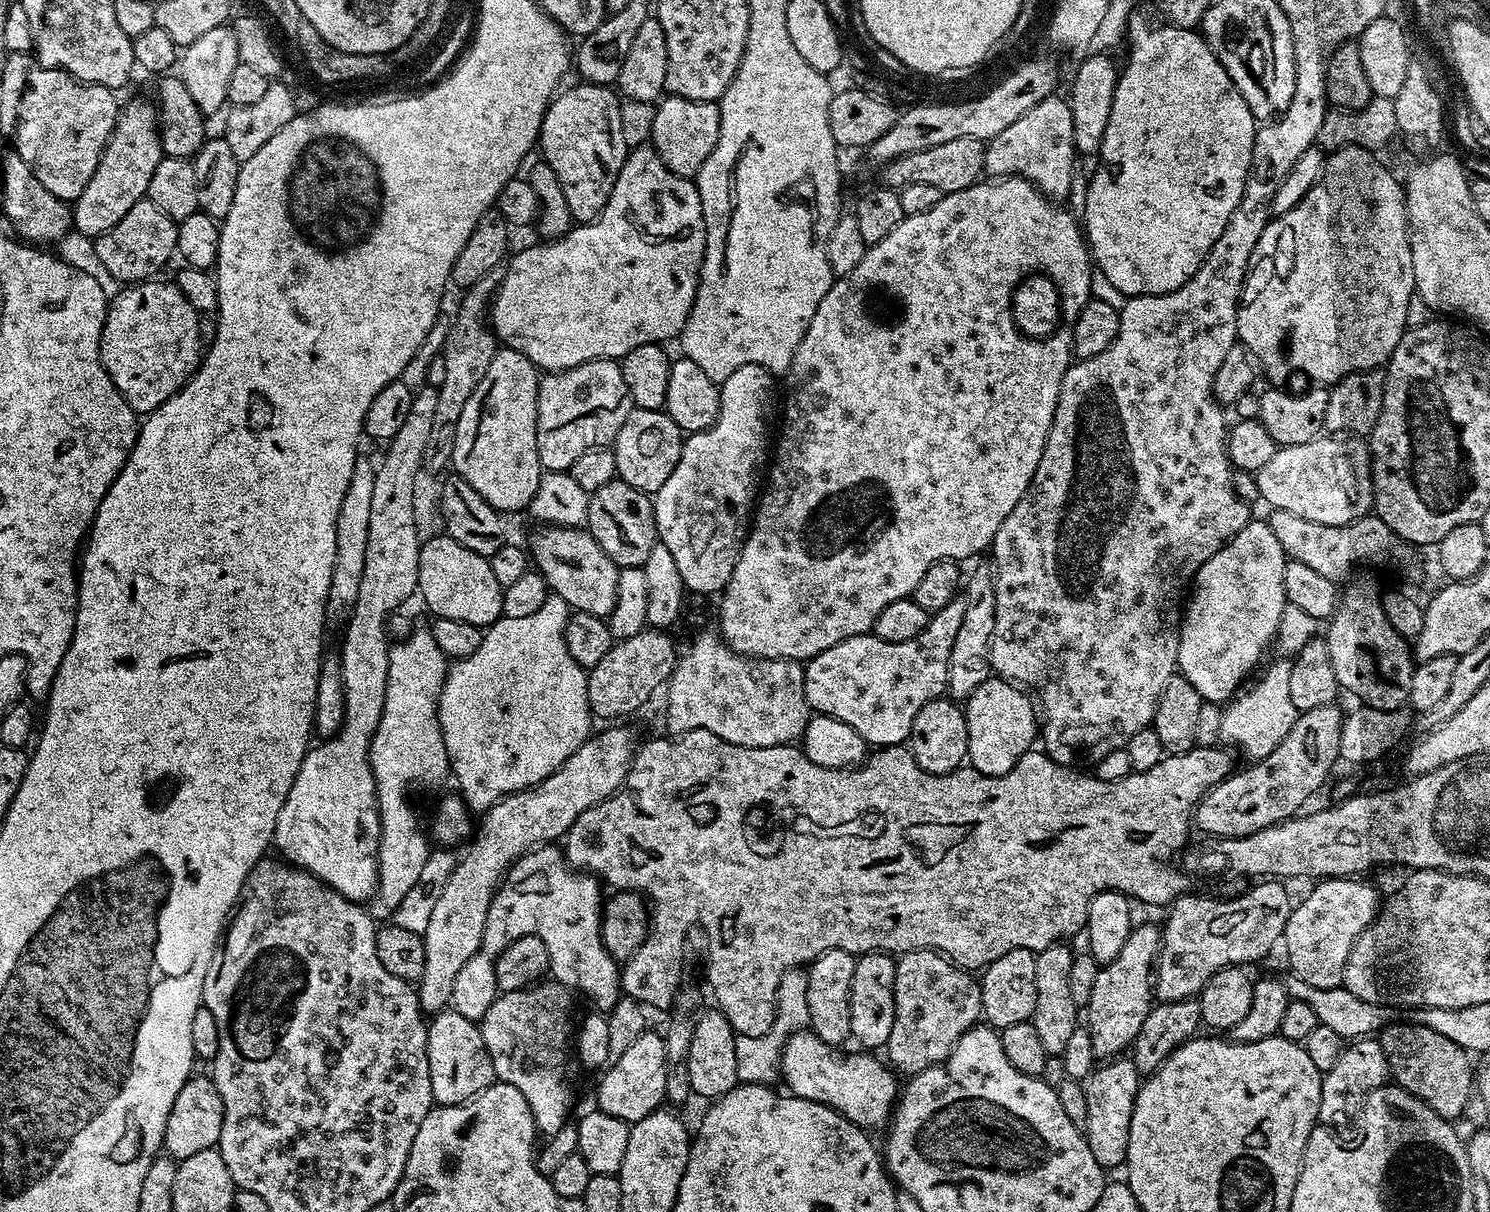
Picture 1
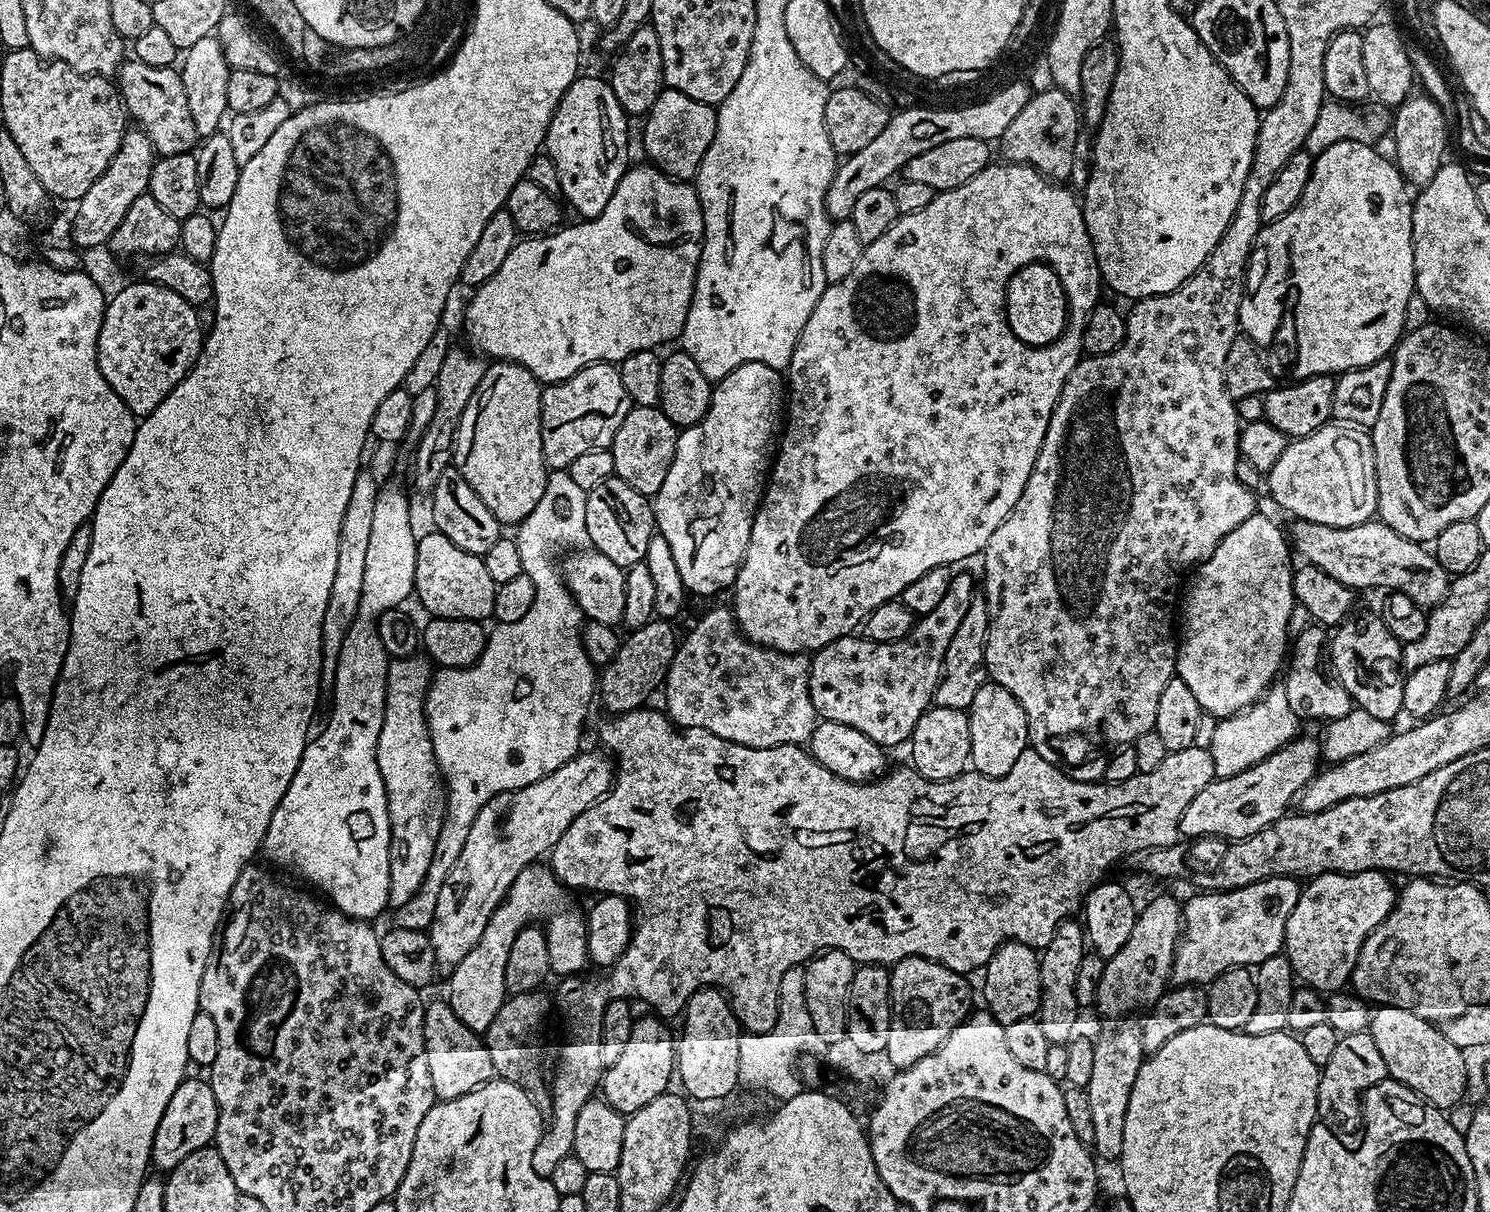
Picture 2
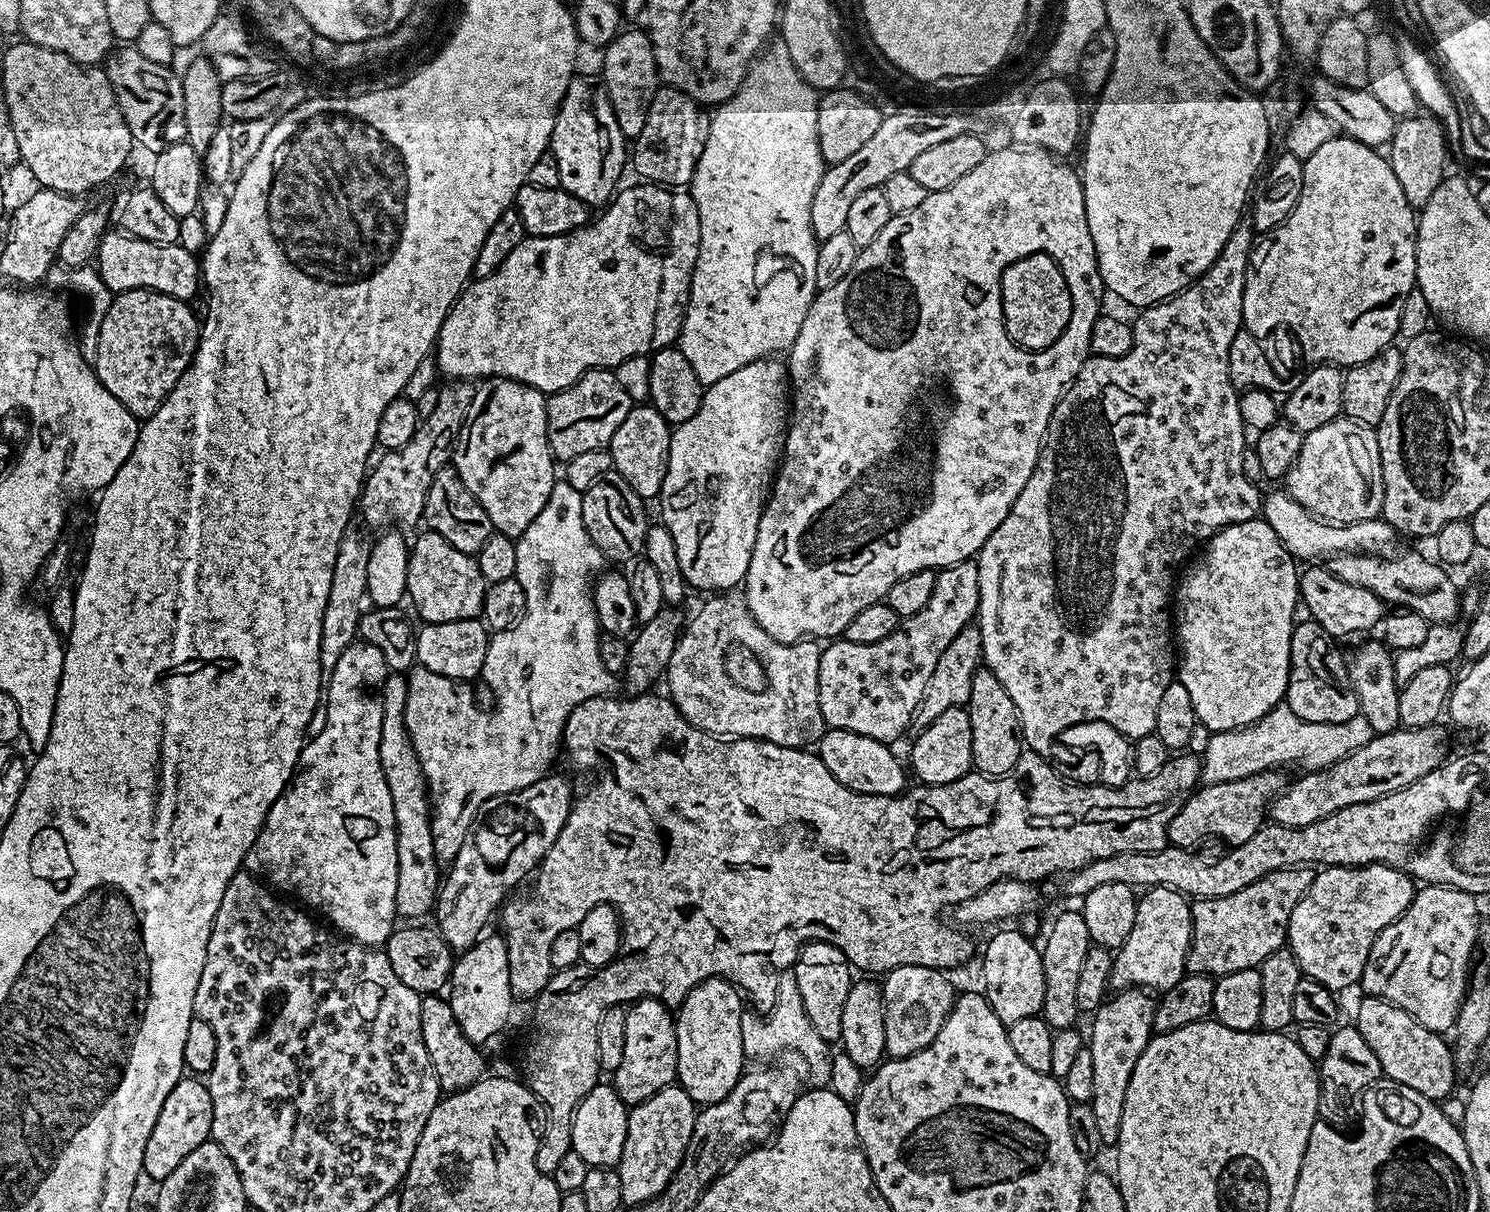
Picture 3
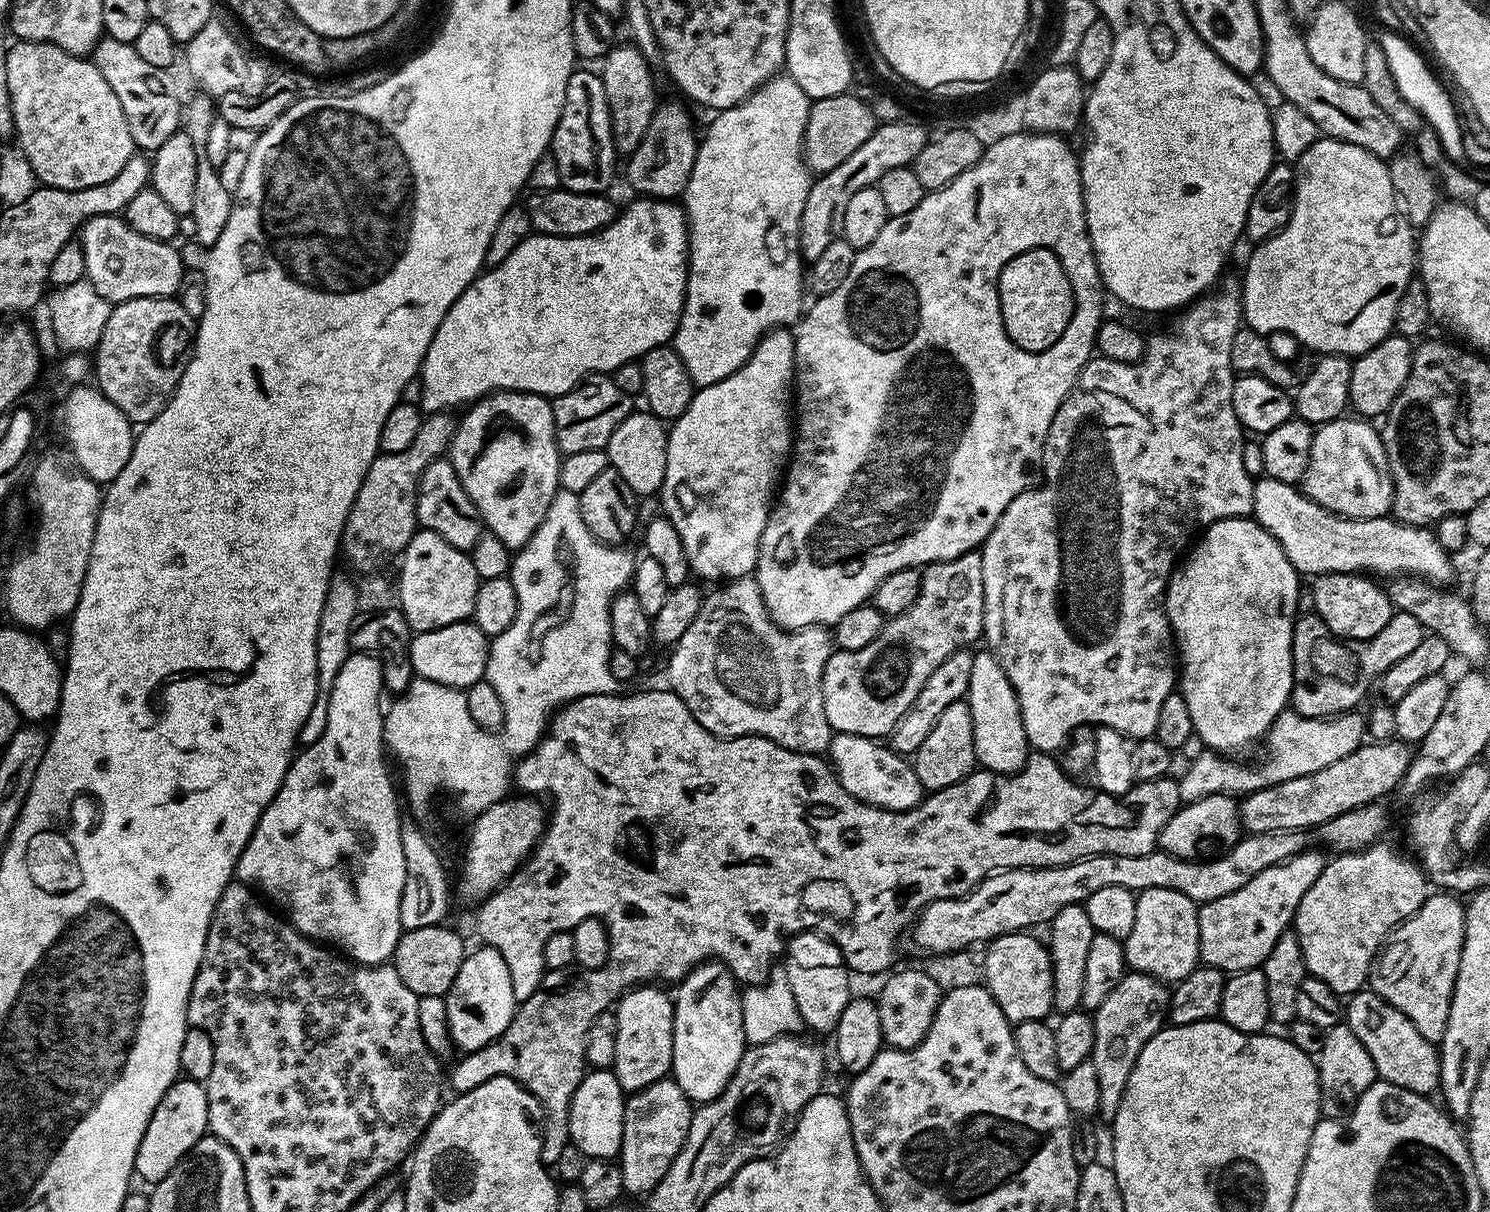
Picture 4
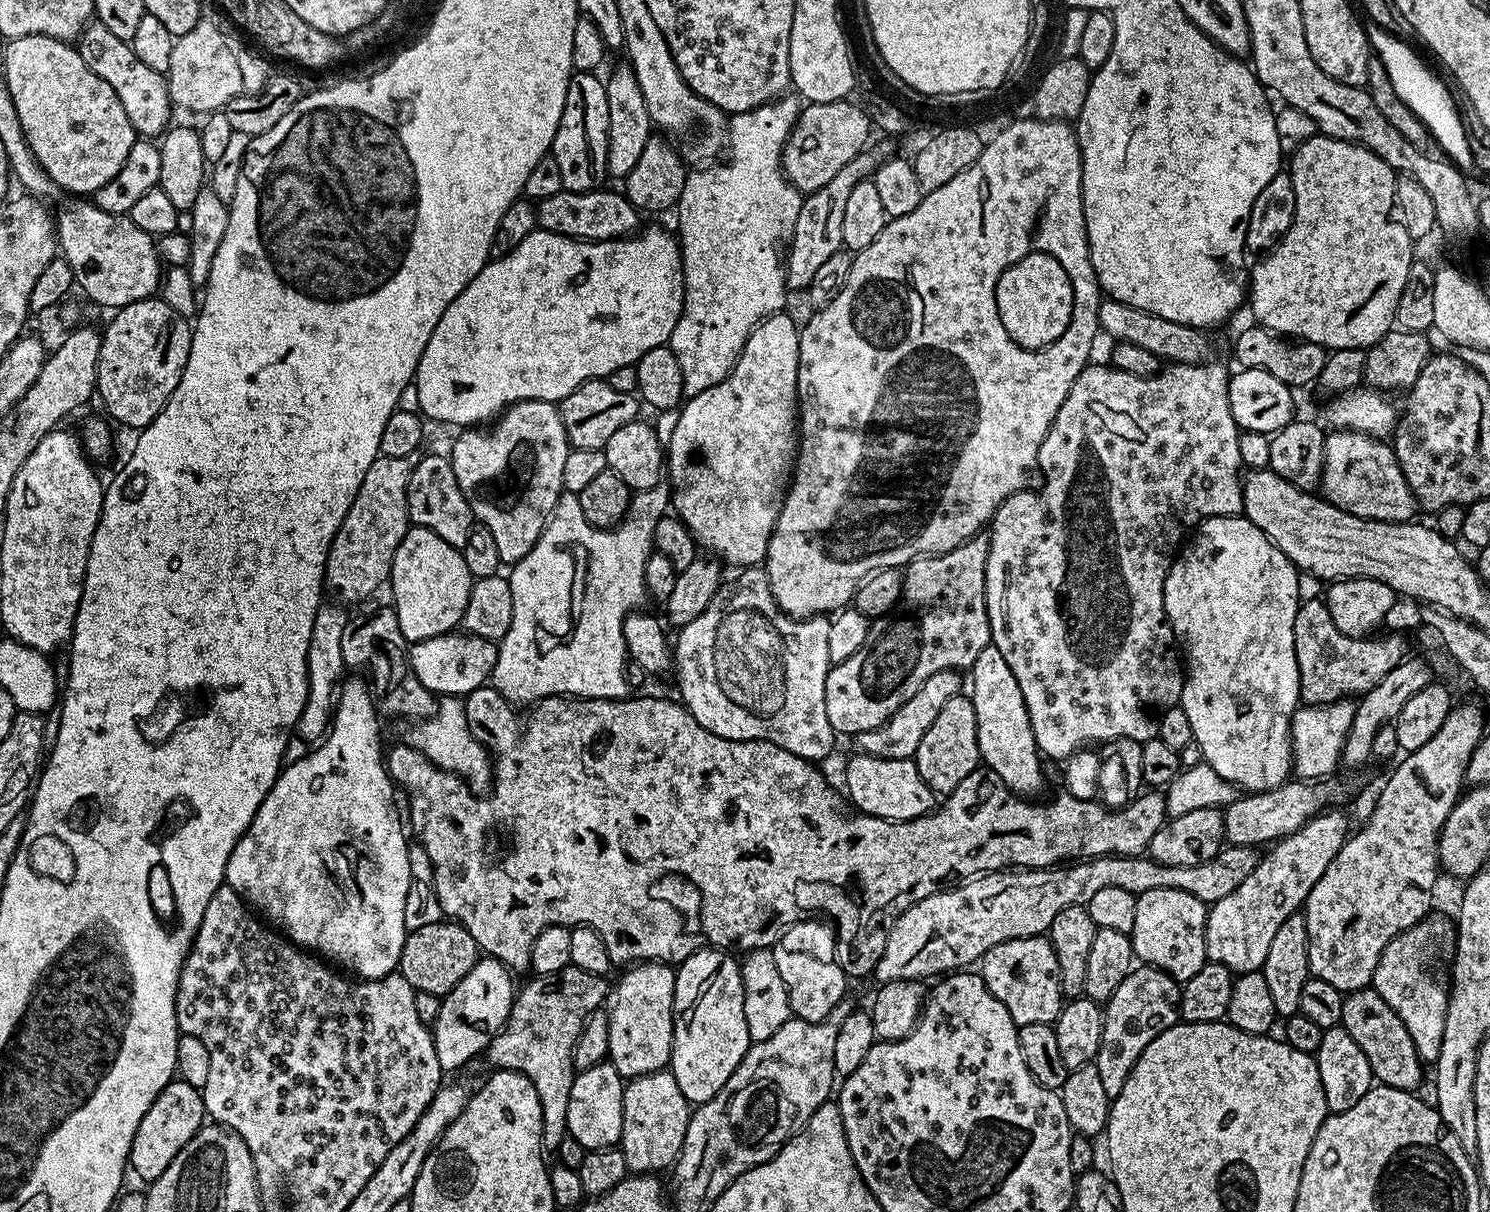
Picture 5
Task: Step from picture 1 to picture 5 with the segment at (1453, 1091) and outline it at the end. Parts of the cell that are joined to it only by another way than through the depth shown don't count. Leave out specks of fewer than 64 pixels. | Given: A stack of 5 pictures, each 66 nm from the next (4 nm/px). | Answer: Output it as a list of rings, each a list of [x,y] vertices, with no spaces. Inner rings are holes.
[[[1360,988],[1345,995],[1340,1024],[1348,1031],[1350,1038],[1358,1042],[1362,1054],[1366,1054],[1366,1062],[1370,1062],[1372,1075],[1379,1083],[1407,1092],[1419,1089],[1426,1068],[1417,1045],[1406,1030],[1402,1018],[1398,1018],[1398,1014],[1390,1010],[1390,1006],[1377,994],[1375,988]]]

